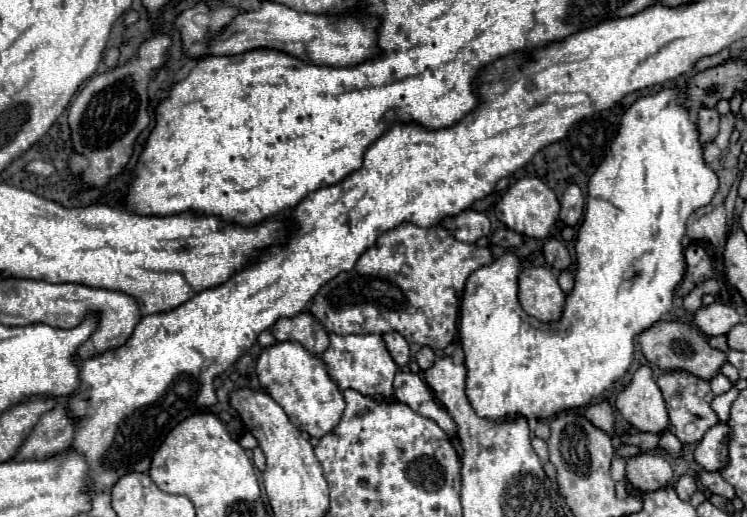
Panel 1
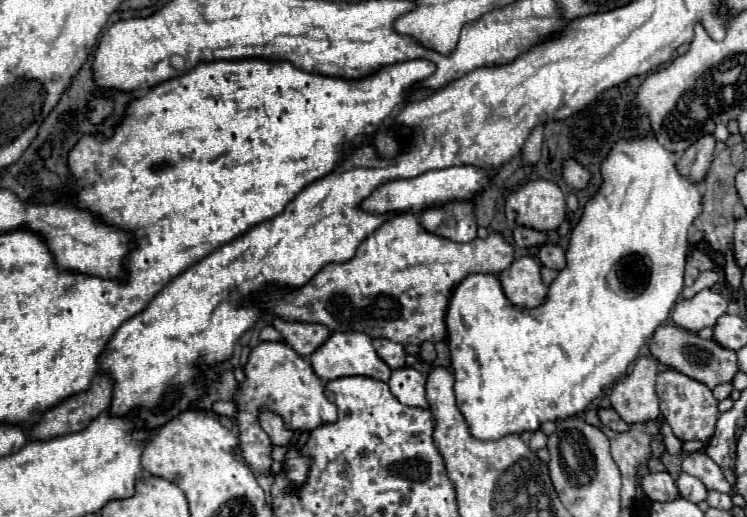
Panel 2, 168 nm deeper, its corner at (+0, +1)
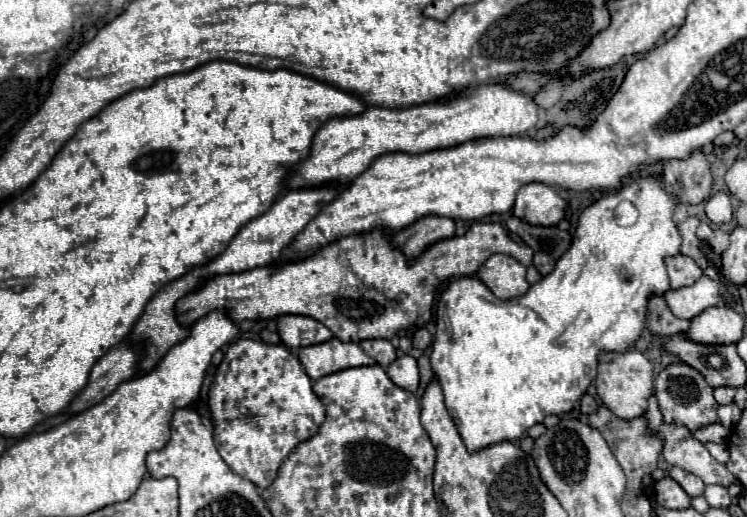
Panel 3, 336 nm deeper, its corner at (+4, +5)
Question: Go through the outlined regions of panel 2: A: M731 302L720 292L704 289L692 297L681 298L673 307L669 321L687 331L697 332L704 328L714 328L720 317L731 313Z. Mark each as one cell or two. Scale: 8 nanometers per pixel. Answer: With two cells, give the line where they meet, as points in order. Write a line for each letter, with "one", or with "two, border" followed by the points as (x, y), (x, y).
A: one

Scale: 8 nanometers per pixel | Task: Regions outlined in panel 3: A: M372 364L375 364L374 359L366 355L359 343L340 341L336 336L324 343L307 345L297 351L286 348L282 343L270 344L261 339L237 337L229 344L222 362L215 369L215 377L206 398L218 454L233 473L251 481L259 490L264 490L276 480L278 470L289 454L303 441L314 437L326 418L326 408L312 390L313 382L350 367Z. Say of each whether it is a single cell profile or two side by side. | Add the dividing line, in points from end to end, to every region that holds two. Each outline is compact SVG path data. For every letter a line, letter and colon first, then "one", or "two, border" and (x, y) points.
A: two, border (296, 351), (296, 356), (303, 370), (312, 382)

